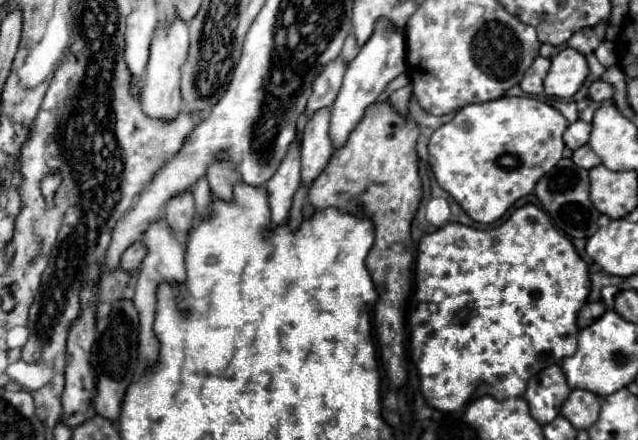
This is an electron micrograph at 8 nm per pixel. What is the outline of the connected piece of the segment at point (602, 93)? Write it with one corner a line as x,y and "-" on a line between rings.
595,80
591,86
589,86
589,96
595,100
595,102
603,102
607,98
613,96
613,88
603,82
603,80

